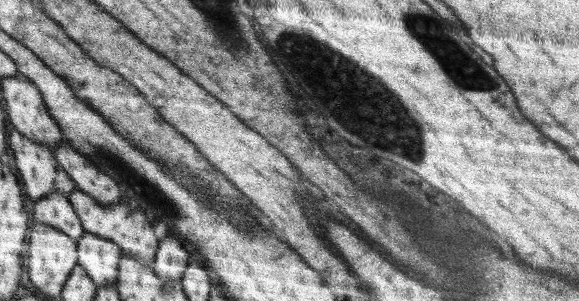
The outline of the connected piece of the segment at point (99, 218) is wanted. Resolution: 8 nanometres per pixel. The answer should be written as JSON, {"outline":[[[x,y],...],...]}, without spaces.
{"outline":[[[77,188],[75,191],[71,191],[68,198],[77,217],[81,220],[85,232],[115,242],[121,247],[122,257],[129,257],[129,259],[133,259],[137,263],[148,266],[154,263],[158,253],[159,241],[153,235],[153,227],[151,227],[151,223],[149,223],[149,219],[143,210],[132,208],[130,205],[123,203],[123,201],[103,205],[89,194],[83,193],[83,191],[79,191]]]}

